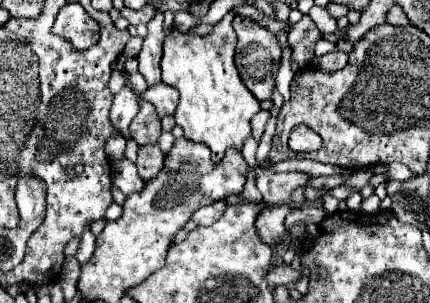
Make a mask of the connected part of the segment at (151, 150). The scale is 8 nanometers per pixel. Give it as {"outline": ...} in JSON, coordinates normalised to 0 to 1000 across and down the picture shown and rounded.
{"outline":[[[335,479],[326,485],[321,498],[321,531],[316,531],[316,551],[321,551],[321,571],[330,591],[353,591],[363,584],[377,551],[381,551],[381,505],[367,479]]]}

